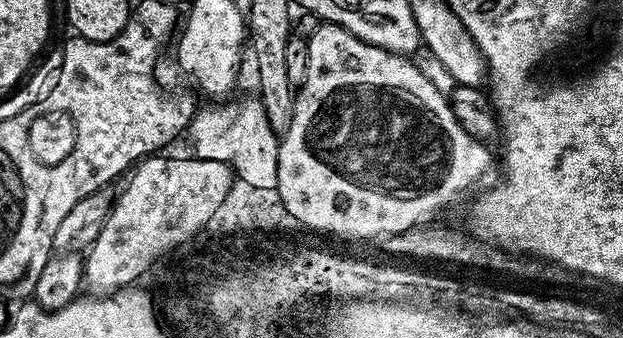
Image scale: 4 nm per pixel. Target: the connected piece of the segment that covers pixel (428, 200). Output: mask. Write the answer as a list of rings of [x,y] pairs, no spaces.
[[[321,22],[312,36],[307,38],[310,49],[310,61],[306,64],[306,81],[295,92],[292,116],[289,125],[280,139],[278,149],[278,181],[276,189],[281,194],[282,203],[291,216],[298,217],[302,228],[312,231],[329,231],[332,235],[341,235],[344,239],[376,239],[379,235],[395,237],[411,227],[423,227],[431,224],[439,211],[452,207],[459,201],[460,195],[467,191],[475,192],[480,182],[492,171],[492,151],[487,142],[475,139],[454,117],[452,105],[447,94],[444,95],[412,64],[407,55],[396,55],[381,47],[370,45],[354,37],[344,27],[335,23]]]

